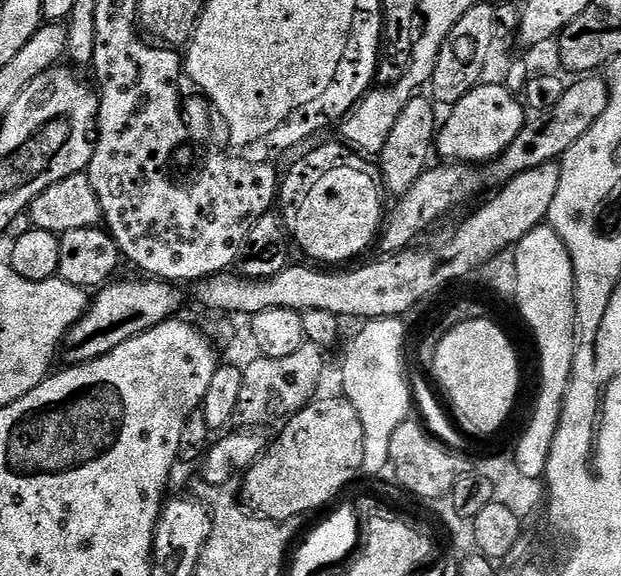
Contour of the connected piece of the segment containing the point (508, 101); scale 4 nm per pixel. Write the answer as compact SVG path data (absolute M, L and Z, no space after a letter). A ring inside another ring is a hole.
M481 82L462 101L458 101L451 108L448 120L443 120L434 140L435 150L439 158L444 161L470 163L473 165L487 165L497 159L518 137L520 130L526 125L526 108L519 98L508 91L503 82Z

